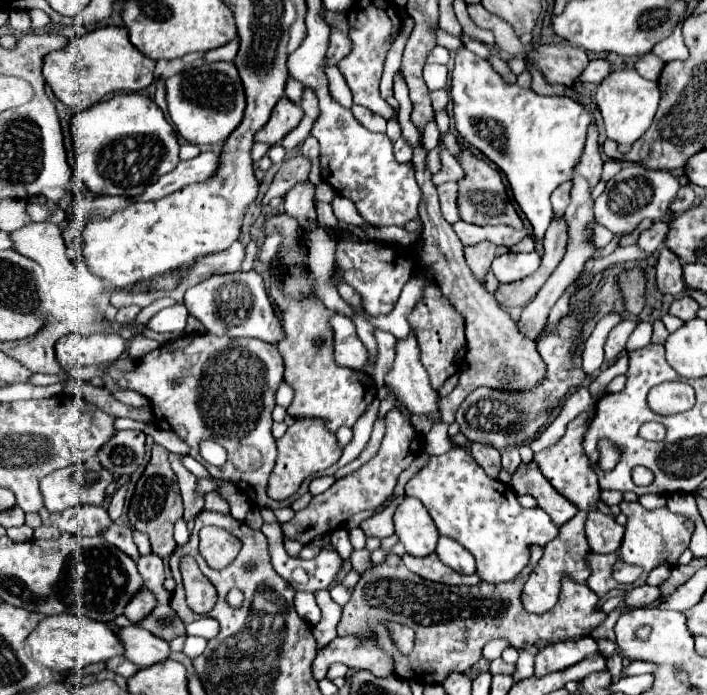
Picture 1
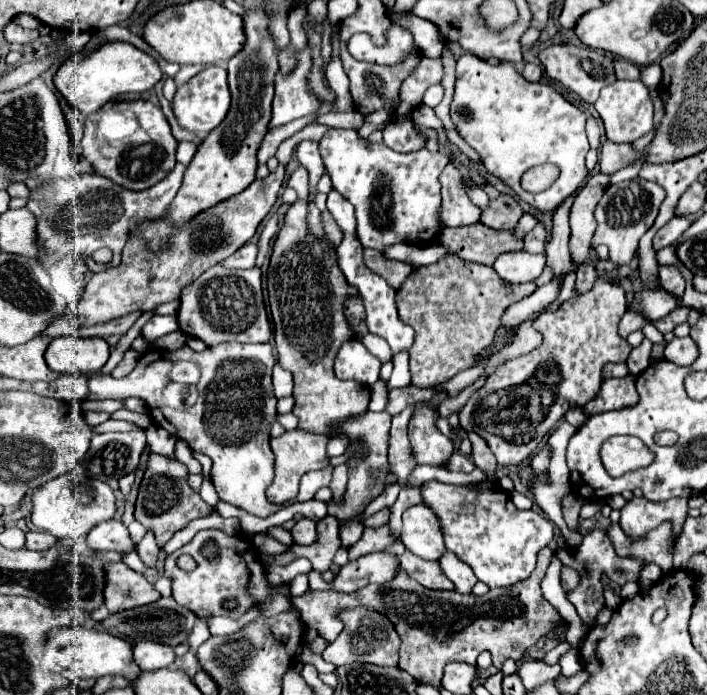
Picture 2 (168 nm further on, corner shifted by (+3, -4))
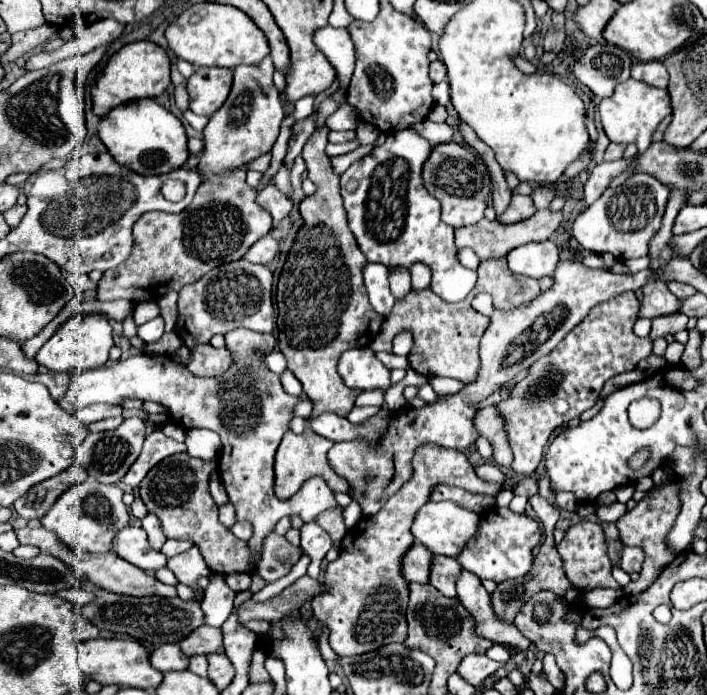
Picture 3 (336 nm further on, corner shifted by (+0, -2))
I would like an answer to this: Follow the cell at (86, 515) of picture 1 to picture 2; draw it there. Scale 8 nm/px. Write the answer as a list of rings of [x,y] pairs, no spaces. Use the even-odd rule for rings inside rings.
[[[106,520],[106,522],[100,522],[98,526],[94,526],[86,536],[86,544],[92,550],[114,550],[118,554],[136,548],[130,542],[128,528],[118,520]]]

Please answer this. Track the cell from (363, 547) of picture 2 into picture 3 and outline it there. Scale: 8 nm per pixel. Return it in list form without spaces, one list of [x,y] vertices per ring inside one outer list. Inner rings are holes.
[[[421,446],[421,450],[413,456],[413,468],[415,474],[405,484],[397,494],[385,502],[385,506],[377,512],[377,516],[361,518],[351,530],[347,530],[345,538],[341,540],[341,552],[335,562],[329,562],[327,572],[325,572],[325,586],[327,590],[317,594],[311,604],[313,612],[329,628],[329,644],[339,656],[357,656],[363,652],[377,650],[379,646],[385,646],[389,642],[405,642],[407,638],[407,620],[405,620],[405,610],[409,604],[409,582],[403,578],[401,566],[403,566],[403,556],[405,552],[415,544],[415,536],[411,532],[411,524],[415,514],[423,504],[429,502],[431,490],[439,484],[449,484],[449,486],[459,486],[469,492],[485,492],[485,494],[495,494],[501,484],[489,484],[483,482],[477,474],[475,468],[469,464],[465,454],[457,454],[453,450],[439,450],[439,446]]]

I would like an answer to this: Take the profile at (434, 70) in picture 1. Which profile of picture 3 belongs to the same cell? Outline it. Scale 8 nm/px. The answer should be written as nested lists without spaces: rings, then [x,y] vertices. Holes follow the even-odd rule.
[[[443,80],[443,82],[433,86],[433,98],[441,106],[445,106],[449,102],[449,82],[447,80]]]

